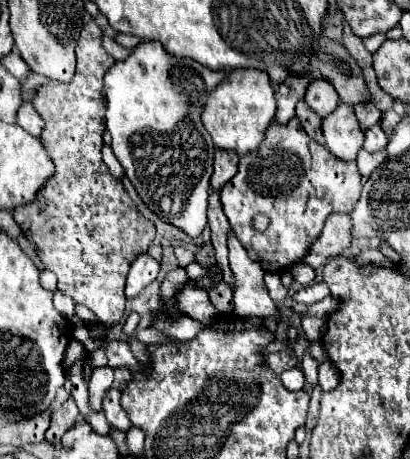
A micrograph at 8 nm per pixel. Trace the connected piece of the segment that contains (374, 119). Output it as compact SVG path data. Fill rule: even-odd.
M361 102L361 104L357 104L357 106L355 106L355 116L357 116L357 120L359 120L361 128L363 128L363 130L367 130L369 126L373 126L373 124L377 124L377 122L379 122L381 112L379 112L371 102Z

